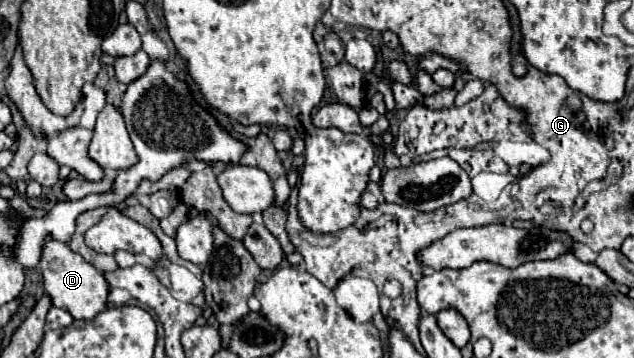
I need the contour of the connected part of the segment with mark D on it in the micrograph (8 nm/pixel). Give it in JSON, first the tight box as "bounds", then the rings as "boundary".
{"bounds":[39,241,109,319],"boundary":[[[45,241],[45,249],[41,251],[39,265],[43,269],[45,293],[51,297],[53,307],[69,311],[73,319],[93,319],[97,313],[101,313],[107,307],[109,285],[103,277],[103,271],[95,269],[81,255],[73,253],[67,243]]]}

